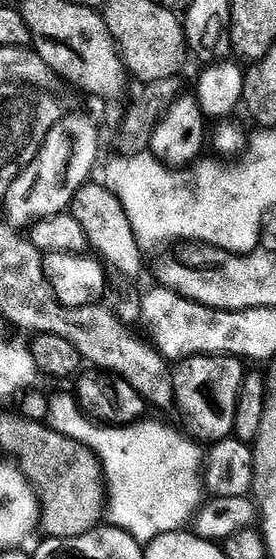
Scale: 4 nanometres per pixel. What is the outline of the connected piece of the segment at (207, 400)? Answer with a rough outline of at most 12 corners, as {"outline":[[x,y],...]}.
{"outline":[[244,362],[174,364],[176,410],[200,442],[234,434]]}

